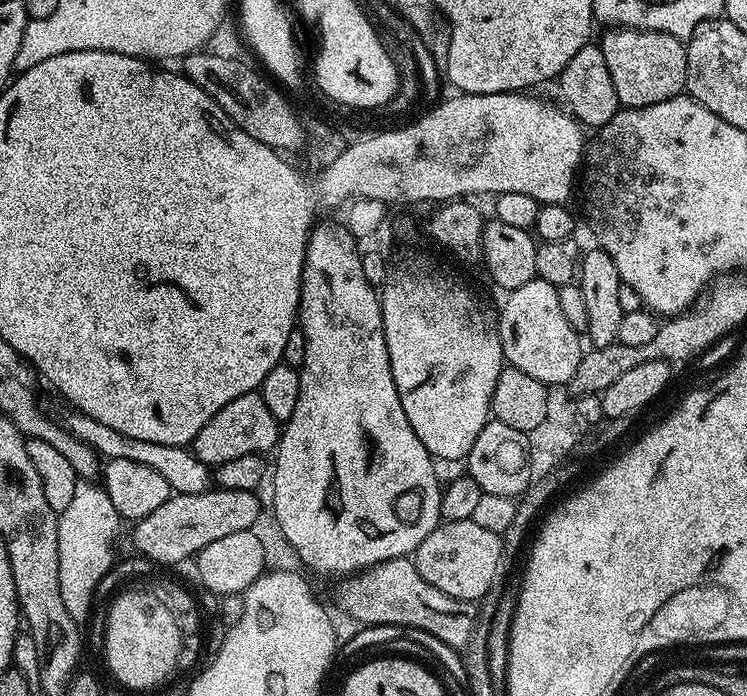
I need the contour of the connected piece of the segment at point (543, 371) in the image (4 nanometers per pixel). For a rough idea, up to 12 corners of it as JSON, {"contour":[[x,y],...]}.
{"contour":[[557,285],[511,289],[500,316],[505,361],[567,385],[582,336]]}

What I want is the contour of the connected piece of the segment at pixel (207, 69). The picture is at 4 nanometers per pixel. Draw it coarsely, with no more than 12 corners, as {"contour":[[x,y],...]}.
{"contour":[[216,52],[183,57],[250,138],[281,154],[304,128],[284,92],[250,65]]}

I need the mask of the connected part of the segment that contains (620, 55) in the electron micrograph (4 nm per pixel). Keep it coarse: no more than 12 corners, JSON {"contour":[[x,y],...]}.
{"contour":[[637,28],[598,47],[618,102],[645,108],[685,91],[685,41]]}

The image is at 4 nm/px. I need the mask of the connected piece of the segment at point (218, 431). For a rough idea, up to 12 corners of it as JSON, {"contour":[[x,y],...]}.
{"contour":[[259,391],[222,406],[190,448],[215,466],[271,453],[281,421]]}

